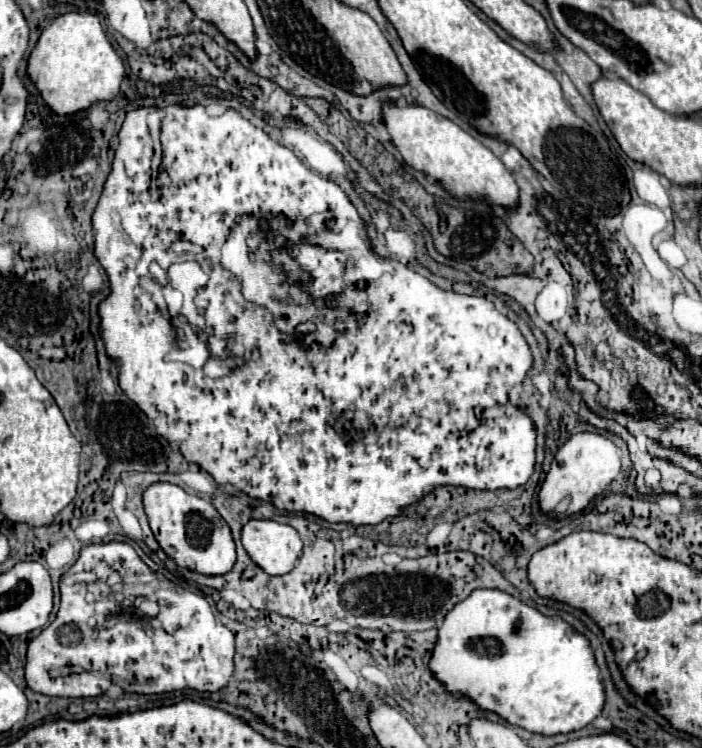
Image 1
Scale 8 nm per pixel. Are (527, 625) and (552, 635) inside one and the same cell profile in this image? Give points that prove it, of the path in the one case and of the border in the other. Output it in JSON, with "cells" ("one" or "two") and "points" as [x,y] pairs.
{"cells":"one","points":[[539,629]]}

